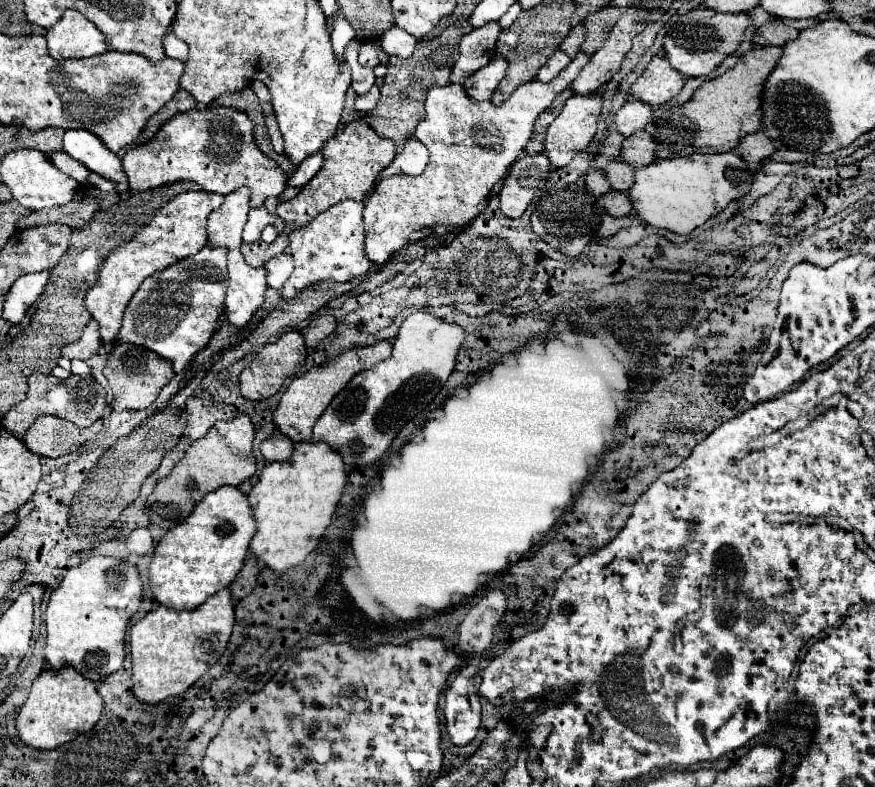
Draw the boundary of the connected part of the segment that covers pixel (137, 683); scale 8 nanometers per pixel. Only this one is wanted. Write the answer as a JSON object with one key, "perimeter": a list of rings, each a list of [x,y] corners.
{"perimeter":[[[229,590],[217,592],[191,612],[175,612],[163,606],[147,612],[129,630],[135,698],[145,704],[159,704],[183,694],[225,653],[233,624],[235,614]]]}

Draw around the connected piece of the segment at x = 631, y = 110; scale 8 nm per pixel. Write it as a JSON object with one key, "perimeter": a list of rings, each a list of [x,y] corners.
{"perimeter":[[[627,100],[619,108],[619,112],[613,116],[613,124],[615,124],[617,132],[621,132],[623,136],[631,136],[637,130],[643,130],[651,122],[651,112],[653,112],[653,108],[645,102]]]}

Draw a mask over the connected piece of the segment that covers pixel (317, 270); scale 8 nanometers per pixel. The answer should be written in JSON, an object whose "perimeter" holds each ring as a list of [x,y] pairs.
{"perimeter":[[[357,200],[337,202],[307,226],[289,232],[295,270],[289,276],[289,284],[285,284],[285,298],[299,296],[299,292],[313,284],[343,284],[369,274],[373,262],[365,256],[363,208],[365,204]]]}

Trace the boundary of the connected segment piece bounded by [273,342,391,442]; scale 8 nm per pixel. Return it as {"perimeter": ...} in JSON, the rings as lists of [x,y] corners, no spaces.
{"perimeter":[[[377,342],[373,346],[363,346],[363,348],[351,348],[343,354],[339,354],[333,362],[329,364],[321,364],[315,366],[311,370],[307,370],[303,376],[295,378],[289,388],[281,394],[279,406],[273,414],[273,422],[275,426],[281,430],[283,436],[291,438],[293,442],[307,442],[311,440],[311,430],[315,420],[323,414],[323,410],[329,406],[329,402],[347,386],[347,382],[359,374],[361,370],[367,370],[371,366],[375,366],[377,362],[385,360],[391,354],[391,344],[389,342]]]}

